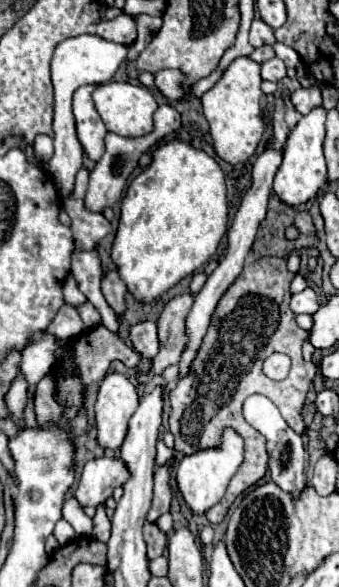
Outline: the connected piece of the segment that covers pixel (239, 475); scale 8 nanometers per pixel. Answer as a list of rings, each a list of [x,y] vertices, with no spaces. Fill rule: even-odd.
[[[263,257],[247,263],[243,273],[223,293],[203,345],[191,363],[191,371],[187,377],[179,379],[177,387],[169,393],[169,431],[175,435],[175,449],[183,455],[193,455],[195,451],[203,451],[207,447],[219,447],[225,427],[235,429],[245,441],[245,459],[231,479],[225,497],[207,511],[207,519],[213,523],[221,523],[235,497],[267,473],[265,437],[245,421],[243,401],[249,395],[261,393],[277,405],[283,419],[299,435],[307,429],[301,409],[317,367],[307,363],[301,355],[301,345],[309,337],[309,331],[303,331],[295,323],[295,313],[289,305],[291,279],[293,273],[287,271],[285,259]],[[275,351],[291,357],[291,371],[283,381],[273,381],[261,371],[263,361]]]

